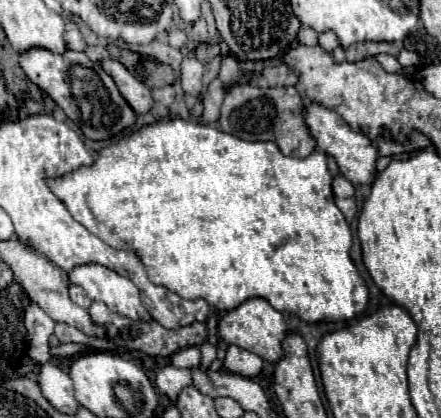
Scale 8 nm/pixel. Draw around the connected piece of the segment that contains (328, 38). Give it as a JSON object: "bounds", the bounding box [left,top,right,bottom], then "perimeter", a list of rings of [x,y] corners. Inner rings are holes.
{"bounds":[318,30,338,52],"perimeter":[[[326,30],[326,32],[318,34],[318,42],[320,42],[320,46],[322,46],[326,52],[332,52],[332,50],[338,46],[338,38],[336,38],[336,34],[334,34],[332,30]]]}

